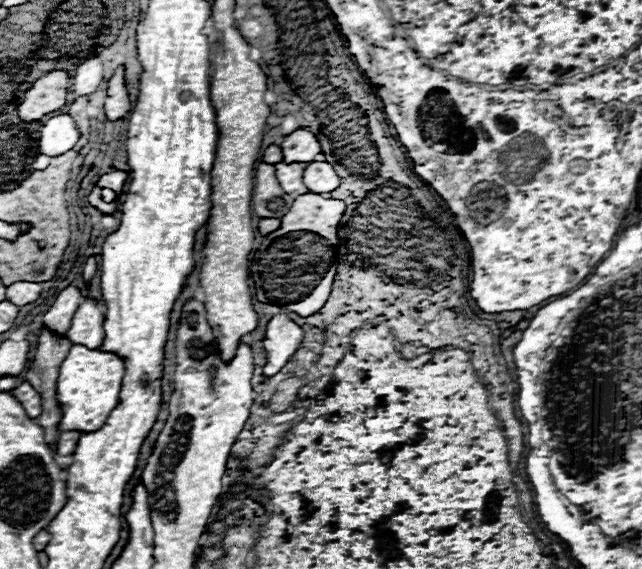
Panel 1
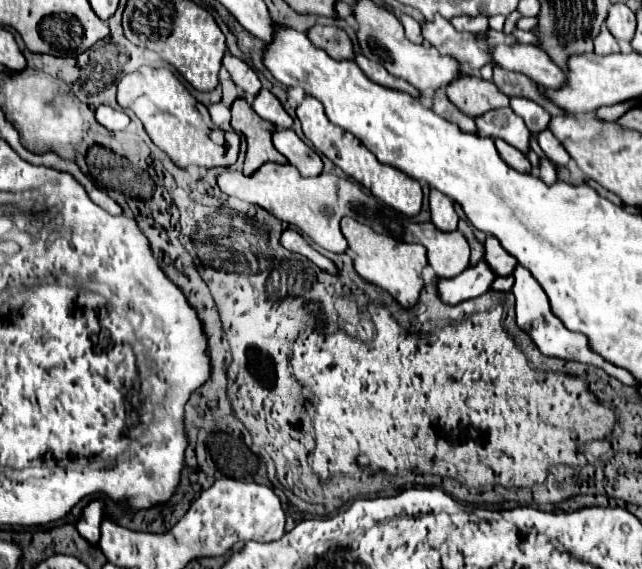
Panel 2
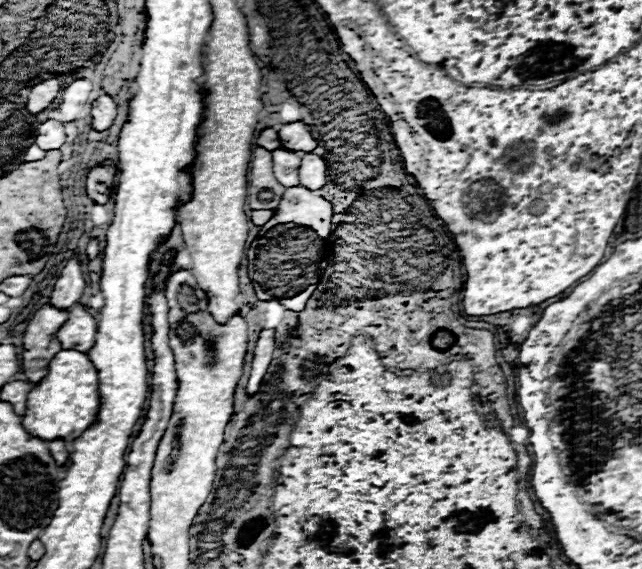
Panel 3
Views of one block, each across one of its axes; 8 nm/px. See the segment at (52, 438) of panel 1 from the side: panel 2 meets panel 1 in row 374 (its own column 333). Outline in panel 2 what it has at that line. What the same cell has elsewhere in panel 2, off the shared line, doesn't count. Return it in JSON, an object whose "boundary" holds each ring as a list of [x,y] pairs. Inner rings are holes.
{"boundary":[[[314,26],[308,30],[310,40],[336,60],[354,60],[354,48],[348,34],[338,26]]]}

